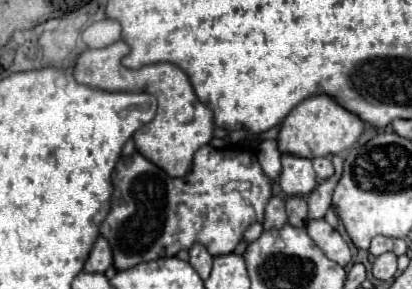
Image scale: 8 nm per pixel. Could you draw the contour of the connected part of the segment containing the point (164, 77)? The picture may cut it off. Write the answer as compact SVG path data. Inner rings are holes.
M117 43L107 49L97 49L93 53L93 65L89 67L89 51L81 53L75 65L77 83L105 89L105 91L143 91L157 97L157 117L135 131L133 139L137 151L161 167L171 177L181 177L189 171L193 155L203 145L209 145L213 139L213 113L195 97L195 91L189 83L189 77L171 63L145 65L141 69L127 69L117 59Z

